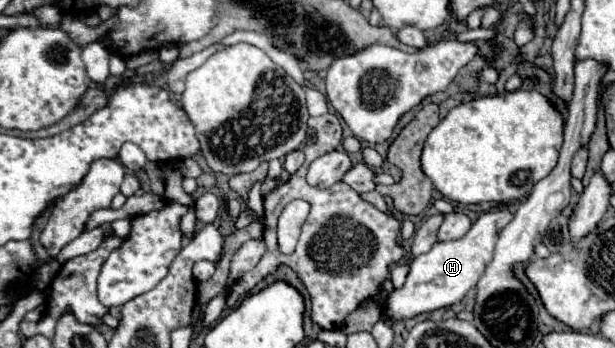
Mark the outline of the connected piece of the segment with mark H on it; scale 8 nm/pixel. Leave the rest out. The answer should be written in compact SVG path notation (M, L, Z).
M497 209L483 213L463 235L461 239L453 241L437 241L431 251L415 257L411 261L411 269L407 275L407 281L401 289L395 289L389 293L385 301L385 315L389 315L393 321L397 319L409 319L419 313L435 311L441 307L449 307L459 303L465 293L477 285L479 277L483 275L485 267L489 265L489 259L493 257L493 247L497 243L499 231L513 219L513 213L507 209Z

